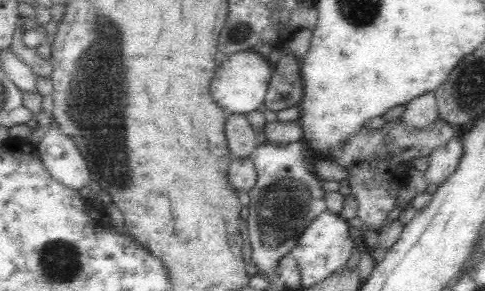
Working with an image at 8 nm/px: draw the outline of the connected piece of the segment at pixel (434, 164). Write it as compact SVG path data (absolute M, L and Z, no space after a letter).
M459 137L453 138L443 147L438 147L428 156L429 169L425 173L427 181L441 185L444 179L457 169L463 153L465 153L465 144Z

